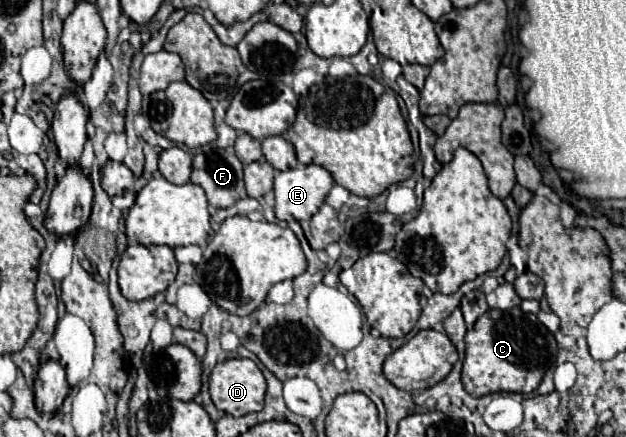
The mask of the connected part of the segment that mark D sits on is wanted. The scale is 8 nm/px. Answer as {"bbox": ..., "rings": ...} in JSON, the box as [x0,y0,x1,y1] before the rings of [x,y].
{"bbox":[209,359,267,417],"rings":[[[225,359],[213,367],[211,377],[209,377],[209,393],[211,393],[215,407],[233,417],[261,411],[265,389],[267,389],[265,377],[251,359]]]}

